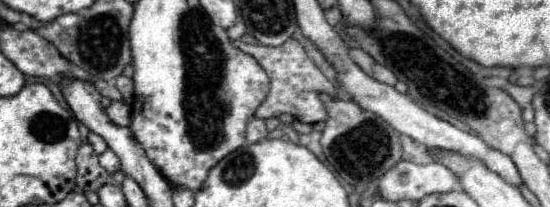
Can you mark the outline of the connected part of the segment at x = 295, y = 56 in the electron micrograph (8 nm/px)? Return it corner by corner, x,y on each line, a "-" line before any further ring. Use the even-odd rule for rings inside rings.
289,38
283,46
263,46
263,44
245,44
241,40
235,40
235,46
247,54
251,54
263,70
271,78
271,92
265,98
265,102
257,108
255,116
257,118
271,118
271,116
281,116
281,114
293,114
297,120
315,124
319,120
327,120
327,110
323,110
323,102
319,94
335,94
335,86
323,76
323,72
313,64
313,60
305,54
303,46
295,40

